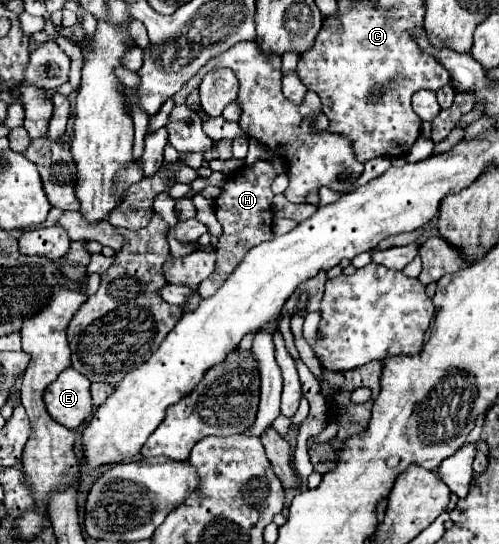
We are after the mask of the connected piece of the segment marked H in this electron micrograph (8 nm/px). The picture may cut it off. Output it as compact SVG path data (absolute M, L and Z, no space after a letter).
M257 161L251 167L243 167L237 173L229 175L223 193L215 199L215 213L217 221L223 225L223 235L219 237L217 245L217 267L216 270L199 285L199 295L201 297L211 297L219 285L231 275L231 271L237 267L237 263L245 257L245 253L273 237L271 231L271 205L273 205L273 193L271 193L271 183L277 177L269 161Z

